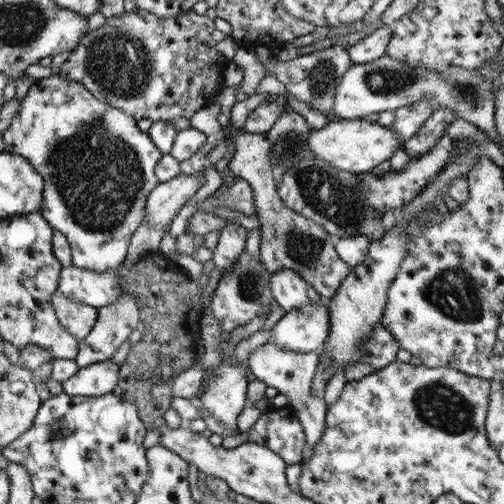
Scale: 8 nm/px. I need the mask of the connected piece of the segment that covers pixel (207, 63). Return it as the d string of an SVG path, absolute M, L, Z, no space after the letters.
M133 9L127 15L122 13L107 17L103 26L84 34L70 51L67 60L59 66L56 75L69 81L80 82L93 98L122 110L136 121L147 118L152 123L169 122L179 116L188 119L199 108L214 102L223 88L221 73L228 61L215 49L216 42L211 39L214 22L206 15L193 13L189 9L172 17L177 18L177 36L147 36L151 34L151 28L155 30L159 26L159 17L141 9Z

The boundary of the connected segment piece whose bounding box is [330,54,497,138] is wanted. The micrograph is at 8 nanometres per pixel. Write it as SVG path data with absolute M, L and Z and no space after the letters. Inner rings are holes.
M382 54L371 62L352 64L342 75L333 99L331 117L339 119L361 119L370 112L395 111L412 102L431 101L432 112L447 107L456 118L475 125L486 136L495 136L493 122L493 89L497 80L486 80L475 69L446 67L445 70L427 70L422 66L411 68Z

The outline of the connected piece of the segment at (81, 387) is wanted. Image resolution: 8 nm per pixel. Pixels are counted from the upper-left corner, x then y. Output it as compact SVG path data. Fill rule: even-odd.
M110 359L79 369L61 383L63 393L70 396L100 396L111 393L116 386L122 366Z

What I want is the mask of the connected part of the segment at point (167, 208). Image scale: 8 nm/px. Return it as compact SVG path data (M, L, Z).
M169 172L165 181L157 183L153 190L147 195L144 206L144 220L146 220L153 228L164 228L170 224L171 219L176 215L176 212L181 208L185 201L195 194L195 191L204 183L204 172L185 176L183 174L176 175Z

